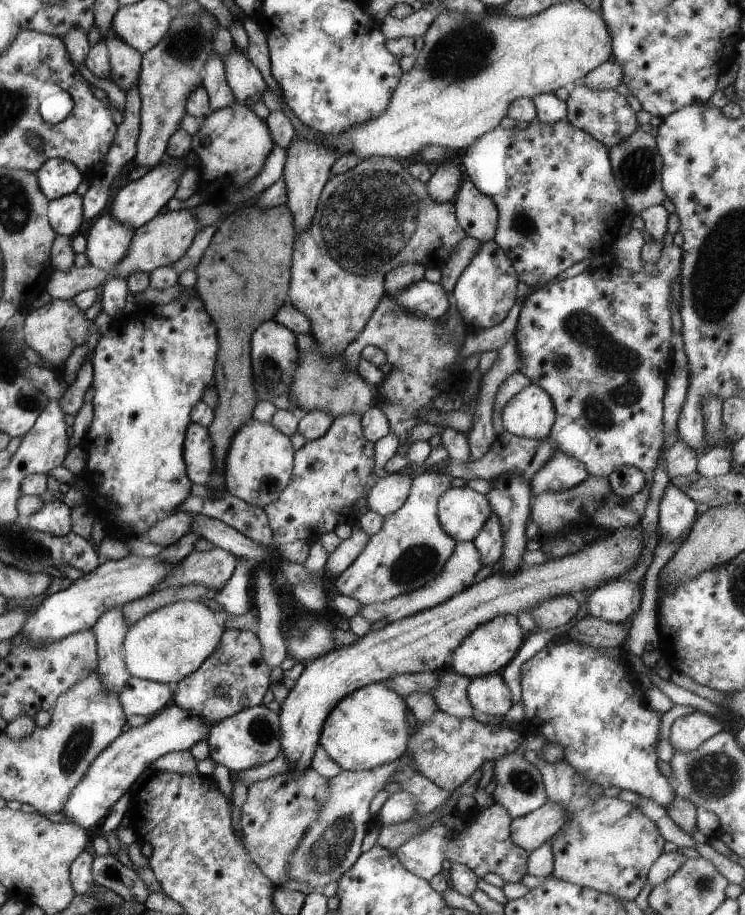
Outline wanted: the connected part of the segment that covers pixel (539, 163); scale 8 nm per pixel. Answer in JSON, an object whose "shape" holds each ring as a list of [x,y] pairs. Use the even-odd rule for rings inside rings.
{"shape":[[[533,120],[524,130],[515,128],[503,129],[497,126],[482,134],[476,141],[464,148],[461,164],[463,164],[462,170],[465,171],[467,178],[475,185],[475,188],[493,201],[498,214],[494,241],[510,260],[510,264],[514,268],[514,272],[517,273],[518,279],[528,287],[543,286],[557,277],[560,272],[567,270],[572,264],[585,260],[585,258],[591,259],[595,254],[607,252],[618,237],[619,220],[627,214],[627,206],[624,203],[622,192],[612,176],[608,159],[608,148],[584,130],[574,127],[567,120],[556,123],[542,123],[541,121]]]}

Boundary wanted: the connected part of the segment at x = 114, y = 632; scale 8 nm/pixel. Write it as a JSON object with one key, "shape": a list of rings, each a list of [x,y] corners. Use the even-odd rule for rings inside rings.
{"shape":[[[122,607],[106,610],[90,628],[95,635],[98,665],[96,672],[102,685],[117,696],[130,677],[121,658],[121,645],[128,629],[122,617]]]}

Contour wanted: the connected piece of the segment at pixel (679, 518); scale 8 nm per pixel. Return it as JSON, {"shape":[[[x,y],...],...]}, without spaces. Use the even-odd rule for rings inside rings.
{"shape":[[[669,480],[658,500],[657,536],[659,539],[666,538],[671,542],[680,535],[686,534],[692,525],[695,509],[696,504],[693,500]]]}

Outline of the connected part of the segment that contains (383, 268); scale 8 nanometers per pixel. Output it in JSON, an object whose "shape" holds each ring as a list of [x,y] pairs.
{"shape":[[[371,155],[361,159],[358,163],[354,163],[349,170],[329,177],[321,189],[316,212],[310,222],[311,225],[308,226],[305,233],[299,233],[294,238],[295,248],[290,256],[290,281],[288,284],[287,301],[309,320],[311,336],[314,337],[319,347],[320,354],[324,357],[332,357],[336,353],[341,355],[344,348],[350,342],[353,342],[354,337],[363,330],[367,319],[370,317],[379,299],[384,295],[383,279],[392,268],[395,268],[401,263],[417,263],[423,265],[425,268],[438,269],[440,264],[443,264],[443,262],[447,260],[447,256],[449,256],[449,252],[453,250],[453,246],[466,236],[464,230],[457,222],[453,201],[438,203],[427,193],[425,194],[425,210],[417,210],[417,198],[423,198],[425,184],[420,183],[417,179],[411,178],[406,167],[406,163],[399,159]]]}

